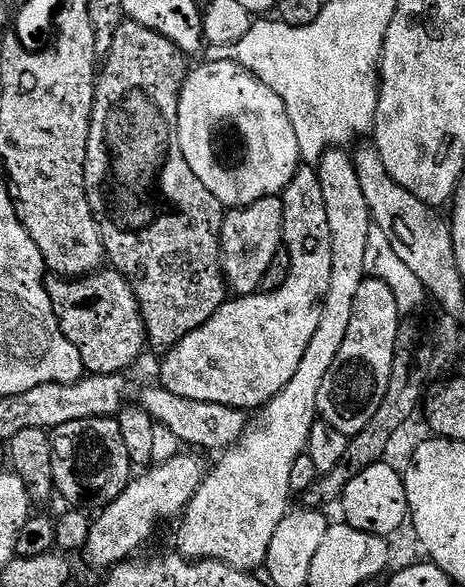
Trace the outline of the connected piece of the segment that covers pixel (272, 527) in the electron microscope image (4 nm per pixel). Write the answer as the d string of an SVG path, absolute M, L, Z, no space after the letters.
M344 148L326 149L317 166L321 179L321 191L325 194L325 215L329 215L329 235L333 243L333 275L329 279L327 298L323 300L321 323L317 323L317 331L305 351L305 359L301 359L301 367L297 367L297 375L285 383L285 387L276 397L258 410L255 426L248 428L243 436L222 454L223 457L215 465L215 470L204 476L199 489L187 508L181 514L179 525L178 552L184 557L197 561L224 561L235 569L255 571L266 562L269 543L273 543L273 531L277 531L277 523L289 512L287 500L293 497L289 487L289 475L293 472L293 463L305 452L307 440L317 420L319 408L317 395L321 387L321 379L329 375L329 367L333 367L333 359L337 359L337 351L341 351L341 343L345 343L345 331L349 331L349 315L353 311L353 295L357 295L357 287L367 276L365 271L365 242L369 239L369 231L373 224L369 203L365 203L365 194L361 192L361 179L357 179L355 162L352 154Z

